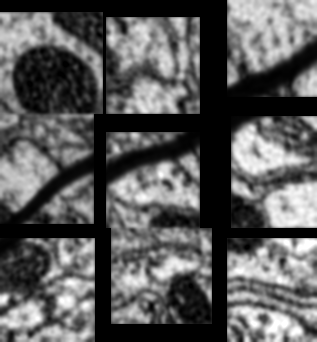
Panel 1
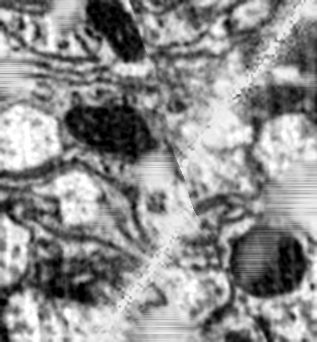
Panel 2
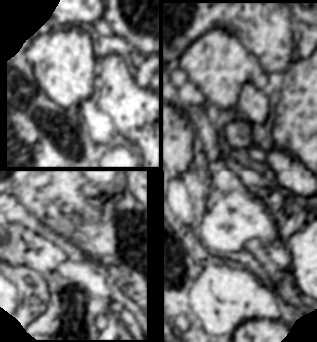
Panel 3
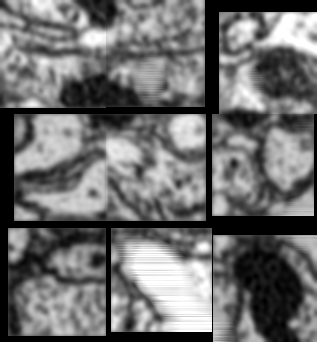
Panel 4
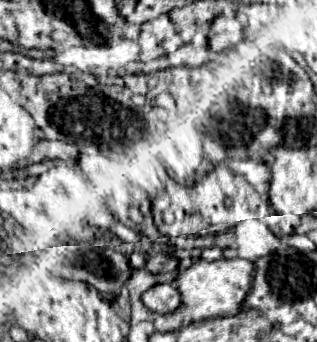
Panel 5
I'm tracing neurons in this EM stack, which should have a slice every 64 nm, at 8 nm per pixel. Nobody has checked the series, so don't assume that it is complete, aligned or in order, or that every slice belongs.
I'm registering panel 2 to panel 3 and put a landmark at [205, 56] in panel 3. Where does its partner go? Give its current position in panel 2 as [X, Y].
[216, 291]

